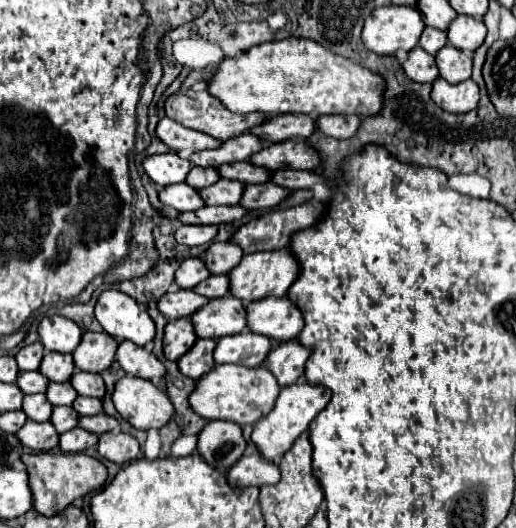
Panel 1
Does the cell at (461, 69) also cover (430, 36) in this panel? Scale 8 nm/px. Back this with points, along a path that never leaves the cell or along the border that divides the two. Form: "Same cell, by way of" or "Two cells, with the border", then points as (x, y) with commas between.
Two cells, with the border (434, 56), (437, 54), (437, 51), (439, 51), (439, 49), (442, 49), (445, 45), (448, 44)

